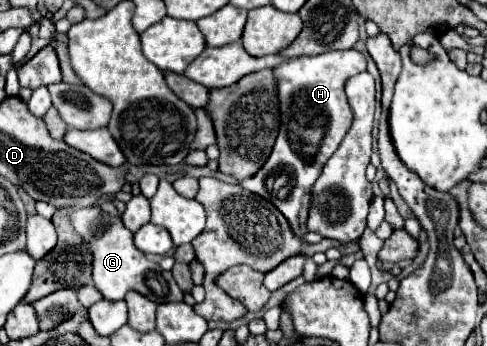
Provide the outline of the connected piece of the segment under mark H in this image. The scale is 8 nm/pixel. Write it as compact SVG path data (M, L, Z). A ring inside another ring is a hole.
M356 49L328 51L316 57L296 57L274 67L278 103L280 103L280 131L276 137L276 145L272 155L264 163L264 167L254 177L242 181L240 185L244 185L248 191L256 195L264 195L264 199L272 201L280 211L284 211L286 219L290 219L290 225L298 237L302 237L298 225L300 199L302 195L310 193L312 185L320 177L324 163L338 149L342 137L352 125L352 111L346 101L344 83L348 77L362 73L364 69L366 69L366 59ZM280 165L288 165L288 167L280 167ZM272 175L274 181L276 177L290 179L292 189L286 199L278 199L266 189L266 181Z

